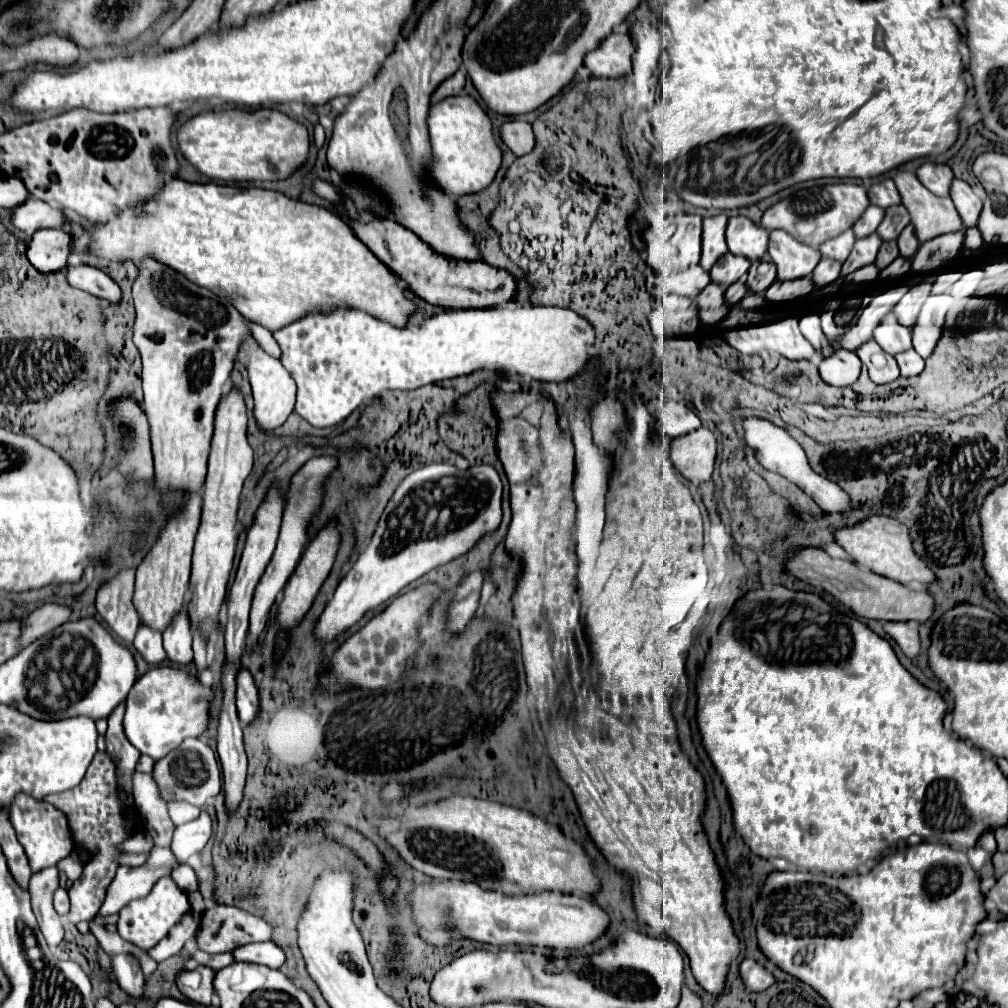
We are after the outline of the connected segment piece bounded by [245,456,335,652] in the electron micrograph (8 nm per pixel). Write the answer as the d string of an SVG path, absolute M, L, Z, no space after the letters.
M313 458L309 460L295 476L293 476L293 484L291 484L291 490L297 488L297 496L289 500L289 504L285 506L285 514L283 514L283 524L281 524L281 534L279 534L279 542L277 542L277 548L275 548L275 554L273 554L273 560L269 562L263 578L259 580L257 588L255 588L255 596L253 596L253 606L251 606L251 626L249 626L249 638L245 642L245 648L247 652L253 652L257 642L259 642L259 636L261 632L265 630L265 624L267 624L267 614L269 614L269 608L271 604L275 602L277 594L281 588L285 588L287 580L291 578L291 574L295 572L297 568L297 560L301 558L303 554L303 546L307 542L307 526L309 526L309 520L311 516L315 514L315 510L319 508L321 504L321 482L325 480L325 476L335 468L335 460L333 458Z

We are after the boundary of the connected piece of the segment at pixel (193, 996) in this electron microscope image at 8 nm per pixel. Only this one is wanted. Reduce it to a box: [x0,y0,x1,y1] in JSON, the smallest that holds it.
[179,966,215,1006]

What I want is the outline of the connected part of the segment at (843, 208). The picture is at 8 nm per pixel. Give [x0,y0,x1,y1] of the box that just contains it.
[761,184,869,248]

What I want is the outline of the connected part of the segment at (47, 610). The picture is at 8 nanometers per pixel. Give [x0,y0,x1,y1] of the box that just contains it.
[19,604,71,650]

